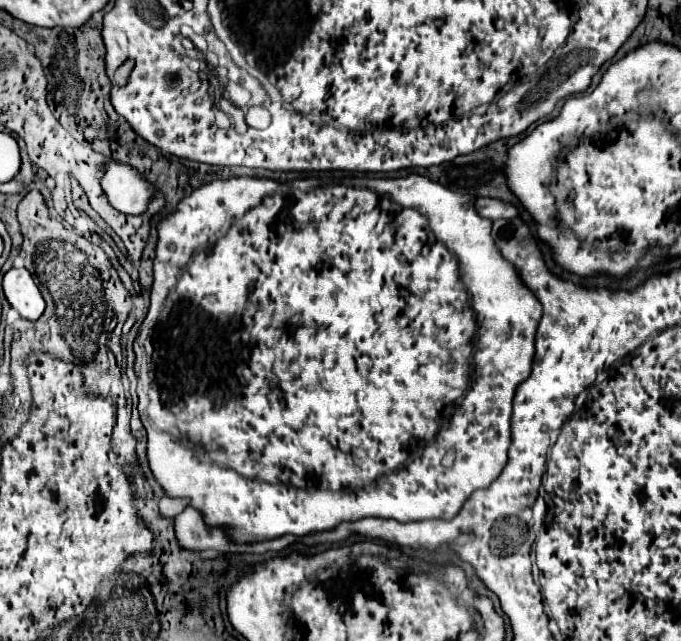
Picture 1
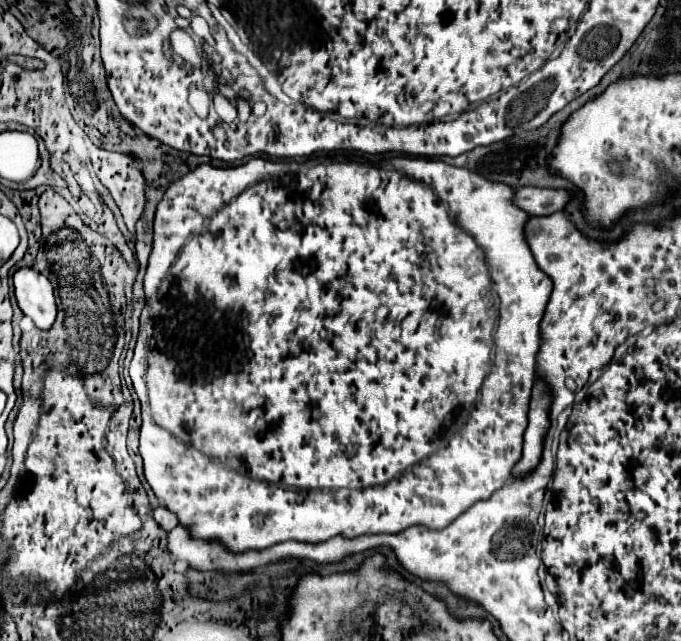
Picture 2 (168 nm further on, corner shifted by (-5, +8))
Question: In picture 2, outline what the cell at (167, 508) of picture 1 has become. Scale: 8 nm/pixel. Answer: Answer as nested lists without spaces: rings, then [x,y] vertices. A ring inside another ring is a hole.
[[[160,505],[154,509],[154,519],[160,523],[160,527],[164,527],[166,531],[172,531],[174,525],[178,525],[178,515],[174,511],[170,511],[168,507]]]

